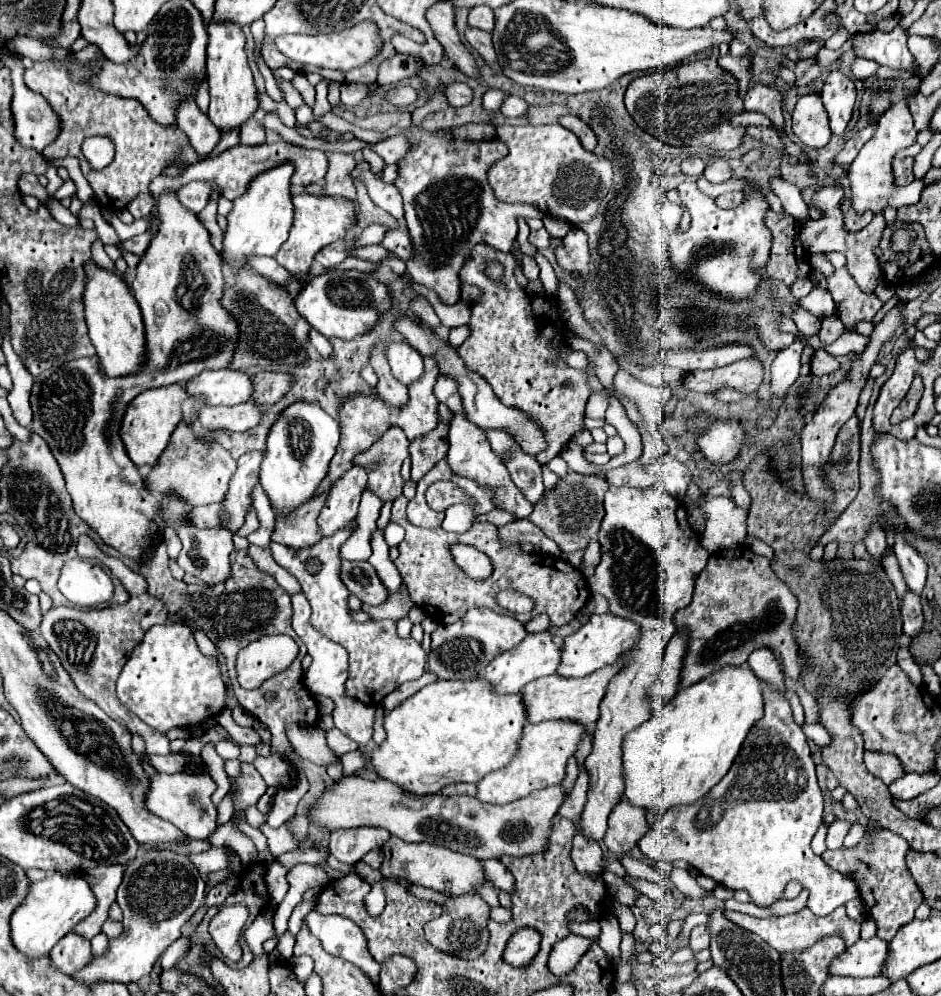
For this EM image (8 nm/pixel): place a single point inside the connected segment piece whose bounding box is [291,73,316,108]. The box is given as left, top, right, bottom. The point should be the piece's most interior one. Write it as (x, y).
(300, 82)

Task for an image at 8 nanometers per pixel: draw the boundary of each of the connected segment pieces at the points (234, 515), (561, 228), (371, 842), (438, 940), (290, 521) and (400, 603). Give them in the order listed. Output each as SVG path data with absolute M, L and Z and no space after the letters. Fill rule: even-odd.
M245 452L237 462L239 468L231 478L231 486L227 492L227 500L223 500L223 510L225 510L225 518L227 522L223 524L225 528L237 532L239 526L245 522L245 516L253 504L253 490L259 484L259 470L261 470L261 462L263 462L263 452Z
M543 218L543 222L545 222L545 228L549 230L549 234L551 234L553 238L563 238L563 236L571 230L571 224L559 222L557 218Z
M341 828L331 832L329 850L337 860L357 864L369 850L381 848L389 836L385 828Z
M411 886L411 894L423 900L433 900L441 904L443 912L439 918L425 924L425 938L429 938L431 944L435 944L439 950L449 952L459 958L479 958L483 950L487 948L487 916L489 906L479 898L477 894L463 894L463 896L449 896L443 892L435 892L425 886ZM433 938L433 940L431 940Z
M323 492L323 494L317 494L311 502L307 502L307 506L303 506L303 510L295 514L295 518L287 518L287 522L283 522L283 518L277 518L277 526L271 534L271 540L291 548L311 546L319 542L321 530L317 524L317 516L325 506L325 502L327 502L327 494Z
M402 582L398 592L391 594L389 600L377 607L363 603L361 610L371 616L373 620L394 619L398 620L407 616L409 610L415 606L409 598L409 592L405 583Z

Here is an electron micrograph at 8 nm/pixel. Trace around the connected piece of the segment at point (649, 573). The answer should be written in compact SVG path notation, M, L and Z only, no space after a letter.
M611 486L605 494L605 518L599 530L601 562L587 580L593 592L609 600L611 614L637 622L643 638L631 650L631 662L611 680L607 696L601 702L601 716L591 732L593 750L585 760L589 772L589 798L581 814L581 826L593 840L601 840L607 830L609 810L623 794L623 738L651 714L647 688L655 682L659 662L669 638L677 626L673 616L693 598L695 578L707 564L707 550L699 544L697 532L687 522L687 510L665 488L651 486L645 490Z

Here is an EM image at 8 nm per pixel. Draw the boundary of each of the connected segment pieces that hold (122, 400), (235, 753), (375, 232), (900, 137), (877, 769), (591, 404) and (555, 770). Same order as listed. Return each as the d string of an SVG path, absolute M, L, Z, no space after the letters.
M169 190L165 194L159 196L159 202L157 202L157 210L159 210L159 218L161 218L161 226L159 226L159 234L151 240L147 252L141 256L141 262L137 266L137 276L135 276L135 282L131 284L131 290L133 290L133 296L135 300L139 302L139 308L141 308L141 316L143 316L143 326L145 326L145 362L143 366L133 372L133 374L127 374L127 376L117 376L117 378L109 378L103 368L99 366L99 358L97 356L91 356L91 358L81 358L81 360L75 360L75 362L69 362L69 364L63 364L55 370L45 370L43 374L39 374L35 378L35 384L33 384L33 390L31 390L31 408L33 408L33 424L31 424L31 430L35 434L39 434L51 448L55 460L59 462L61 466L61 472L65 476L65 482L67 482L67 490L73 498L73 508L75 512L81 516L83 522L87 522L91 528L97 530L97 534L103 538L103 542L107 542L109 546L115 546L119 552L131 556L131 558L139 558L151 544L149 538L155 538L163 532L165 528L165 522L161 522L161 516L159 516L159 496L155 496L149 488L147 488L147 482L145 478L139 474L137 466L131 462L131 458L127 456L125 452L125 444L123 440L119 438L119 430L121 430L121 420L125 416L125 410L129 406L129 402L139 396L143 390L147 388L159 388L159 386L167 386L167 384L173 384L173 382L187 382L195 376L199 376L203 370L209 370L209 368L227 368L227 362L231 360L231 350L235 350L235 338L237 338L237 326L235 326L235 320L231 318L231 314L227 314L227 310L221 308L220 299L223 295L225 288L225 281L222 275L221 258L219 254L215 252L215 248L211 246L209 242L209 234L207 230L203 228L203 224L197 220L197 216L193 212L187 212L183 206L179 206L179 200L175 198L175 192Z
M228 740L218 742L215 749L218 755L224 758L224 760L237 759L240 754L240 746L235 743L233 745L233 743Z
M375 224L375 226L369 226L369 228L365 228L365 232L361 232L361 234L357 236L357 246L379 244L379 242L383 240L385 232L387 232L385 226L377 226L377 224Z
M903 100L893 104L891 110L887 110L877 120L877 128L875 128L873 138L859 150L857 158L851 162L849 172L847 172L847 178L851 182L851 198L853 198L851 206L857 214L863 214L867 210L871 210L873 214L881 214L887 206L899 210L903 206L919 202L919 196L921 196L921 190L925 184L923 182L911 182L909 186L897 186L895 176L893 176L893 168L891 168L893 156L899 150L911 146L915 142L915 138L917 138L917 130L913 126L911 112Z
M865 750L865 766L871 774L881 778L885 784L891 784L895 778L905 776L903 766L899 766L899 760L895 754L885 754L885 752L875 752L875 750Z
M603 388L603 392L599 392L599 394L591 394L591 398L587 402L587 408L585 408L585 416L605 418L605 410L607 410L607 402L609 402L611 394L613 392L609 388Z
M547 720L539 724L527 724L523 728L519 754L505 768L487 774L477 784L477 798L481 802L505 804L505 802L523 798L533 790L561 784L565 778L567 760L577 752L577 746L583 740L583 734L587 730L589 728L585 724L575 722L575 720Z

